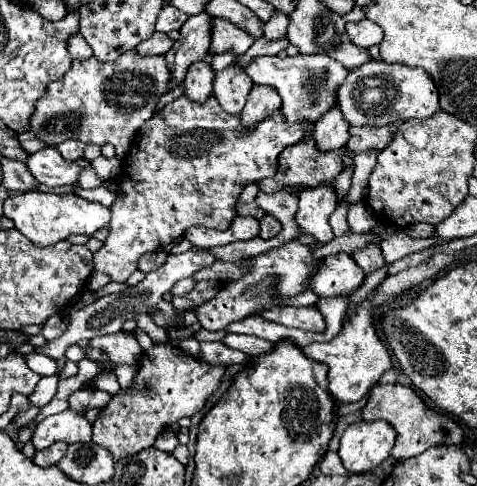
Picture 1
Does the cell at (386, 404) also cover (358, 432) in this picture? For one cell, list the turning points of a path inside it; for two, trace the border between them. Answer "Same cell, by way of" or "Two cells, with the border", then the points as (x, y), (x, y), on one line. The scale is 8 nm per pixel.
Two cells, with the border (362, 420), (370, 422), (378, 420), (387, 421), (395, 429), (396, 443), (390, 452), (390, 456)

